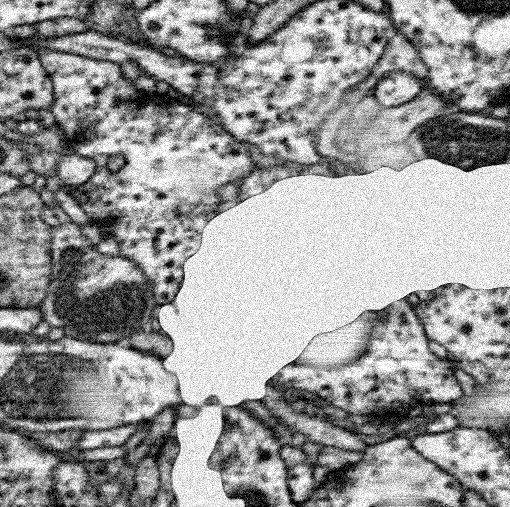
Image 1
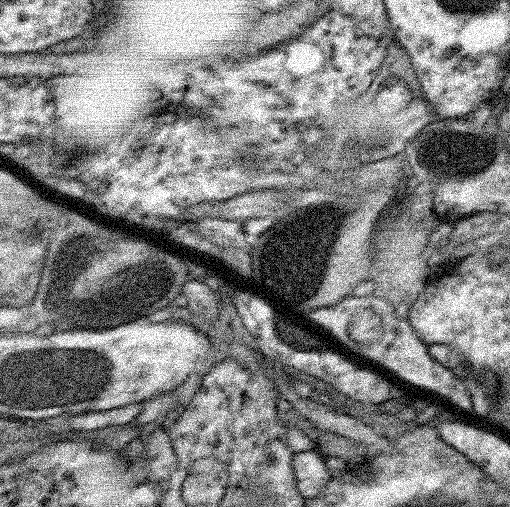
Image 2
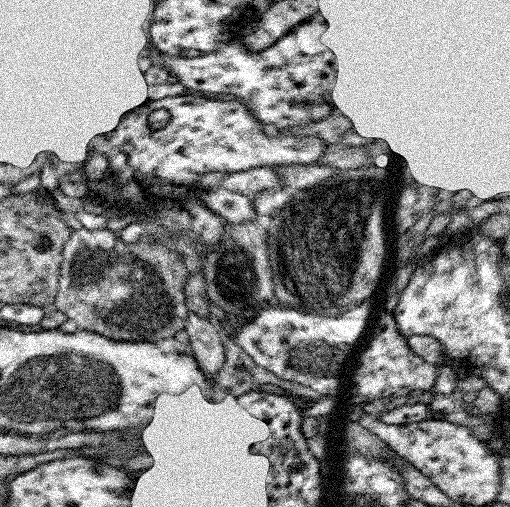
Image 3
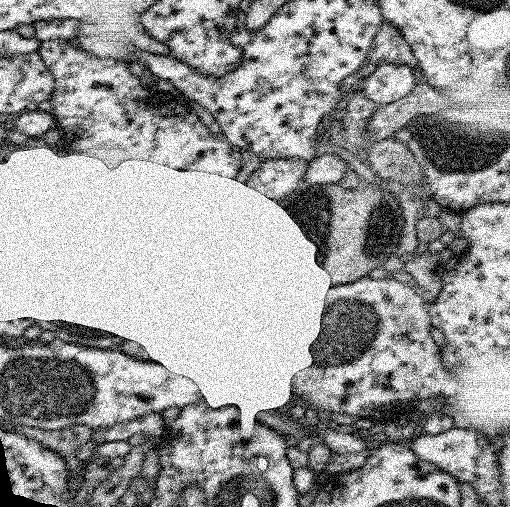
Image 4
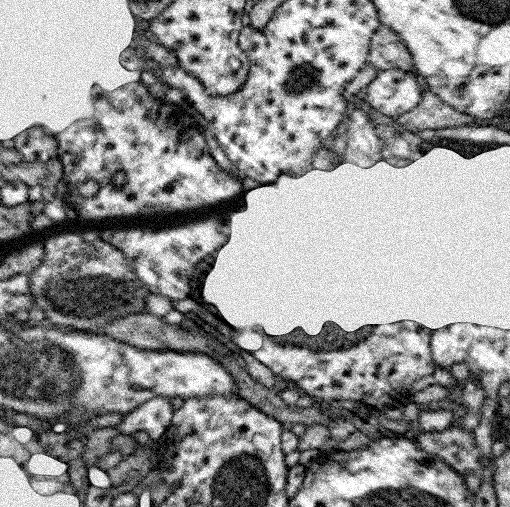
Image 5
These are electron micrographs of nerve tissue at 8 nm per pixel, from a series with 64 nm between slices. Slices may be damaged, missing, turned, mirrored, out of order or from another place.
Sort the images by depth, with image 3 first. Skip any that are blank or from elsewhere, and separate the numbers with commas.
3, 2, 1, 4, 5

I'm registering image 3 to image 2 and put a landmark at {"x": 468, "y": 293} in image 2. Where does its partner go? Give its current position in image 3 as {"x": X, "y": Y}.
{"x": 461, "y": 278}

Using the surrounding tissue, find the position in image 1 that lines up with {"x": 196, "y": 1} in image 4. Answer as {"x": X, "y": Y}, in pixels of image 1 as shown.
{"x": 196, "y": 3}

